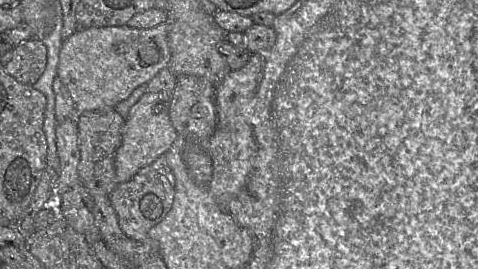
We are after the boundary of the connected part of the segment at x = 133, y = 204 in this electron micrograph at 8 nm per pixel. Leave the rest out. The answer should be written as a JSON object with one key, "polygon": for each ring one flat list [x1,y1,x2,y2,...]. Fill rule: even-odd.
{"polygon":[[165,156,140,169,130,180,118,184,109,199,122,232,131,240,157,248,149,236,149,230,158,224,171,209,175,196,175,177]]}

